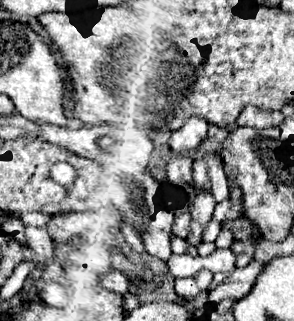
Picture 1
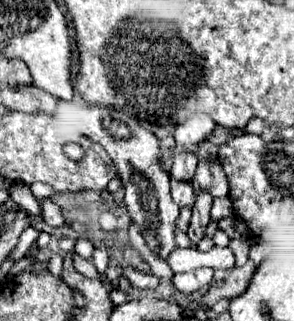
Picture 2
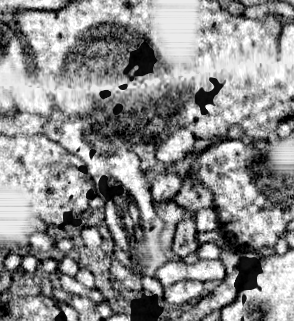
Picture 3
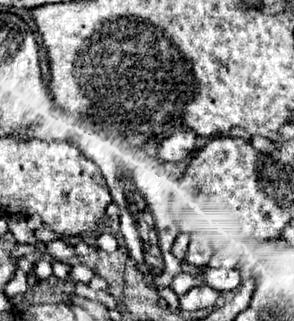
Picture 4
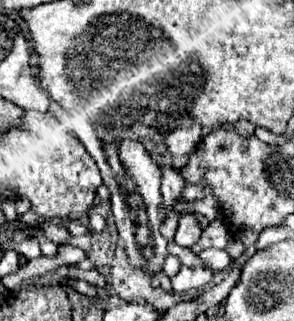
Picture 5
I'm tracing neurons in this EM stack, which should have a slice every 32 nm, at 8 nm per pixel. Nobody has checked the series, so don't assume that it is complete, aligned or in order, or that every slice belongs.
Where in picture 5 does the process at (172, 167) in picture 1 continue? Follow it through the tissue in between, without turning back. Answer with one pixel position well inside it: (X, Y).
(172, 186)

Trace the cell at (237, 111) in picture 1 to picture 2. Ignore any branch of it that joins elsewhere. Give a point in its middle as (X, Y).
(175, 43)

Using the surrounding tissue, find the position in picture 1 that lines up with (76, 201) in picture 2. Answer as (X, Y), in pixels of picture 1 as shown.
(66, 228)

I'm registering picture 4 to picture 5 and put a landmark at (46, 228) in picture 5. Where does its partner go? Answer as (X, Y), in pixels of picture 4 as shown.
(55, 247)

